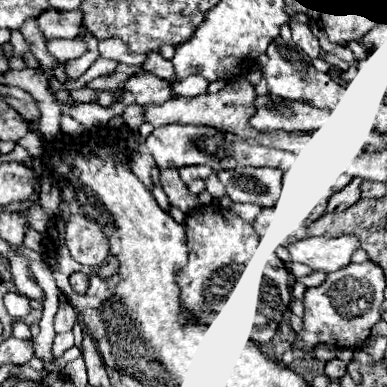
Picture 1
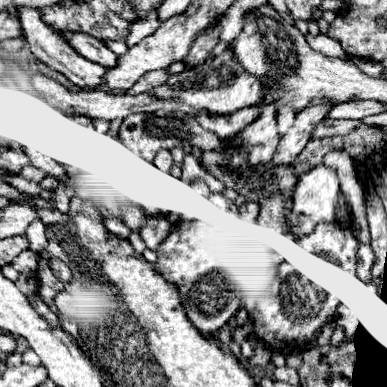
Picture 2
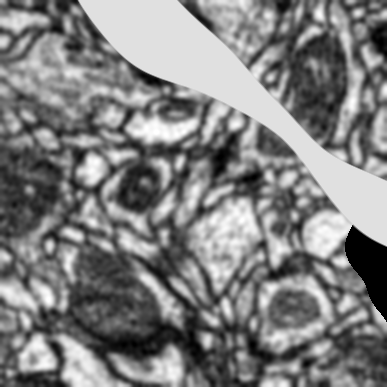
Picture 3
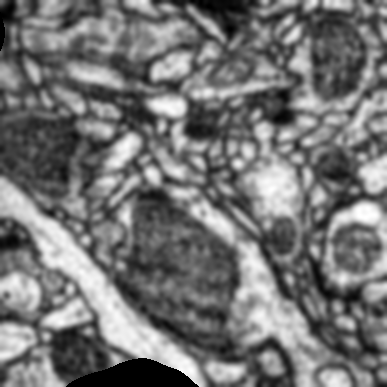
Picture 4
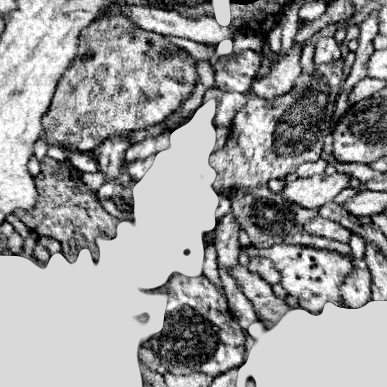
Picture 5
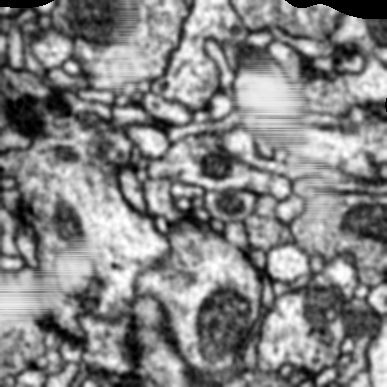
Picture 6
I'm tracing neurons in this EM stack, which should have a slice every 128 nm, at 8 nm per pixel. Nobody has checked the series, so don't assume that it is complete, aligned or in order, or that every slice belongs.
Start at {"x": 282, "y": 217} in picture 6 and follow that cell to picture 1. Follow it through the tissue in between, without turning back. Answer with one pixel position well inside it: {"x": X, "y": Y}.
{"x": 345, "y": 199}

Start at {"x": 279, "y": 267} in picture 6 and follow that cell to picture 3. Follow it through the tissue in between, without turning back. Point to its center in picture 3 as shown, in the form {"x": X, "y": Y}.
{"x": 324, "y": 233}

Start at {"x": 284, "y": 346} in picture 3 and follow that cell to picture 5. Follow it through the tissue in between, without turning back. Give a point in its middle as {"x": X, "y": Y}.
{"x": 310, "y": 275}

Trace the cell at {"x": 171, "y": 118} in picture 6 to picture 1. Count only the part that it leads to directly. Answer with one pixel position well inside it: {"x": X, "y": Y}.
{"x": 161, "y": 68}

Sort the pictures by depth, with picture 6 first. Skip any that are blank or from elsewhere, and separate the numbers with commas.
6, 1, 2, 4, 3, 5

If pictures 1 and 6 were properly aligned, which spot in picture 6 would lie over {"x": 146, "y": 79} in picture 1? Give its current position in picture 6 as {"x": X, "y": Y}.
{"x": 131, "y": 113}

